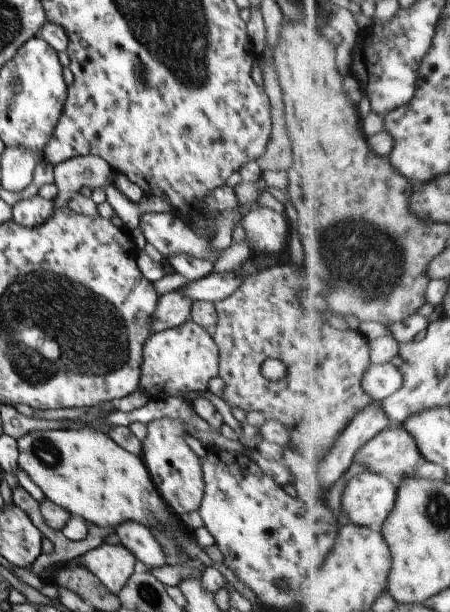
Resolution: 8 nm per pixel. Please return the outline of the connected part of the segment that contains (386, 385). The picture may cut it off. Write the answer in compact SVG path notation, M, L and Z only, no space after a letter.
M393 362L389 364L372 364L367 372L364 386L375 401L385 401L397 394L405 386L405 374Z

